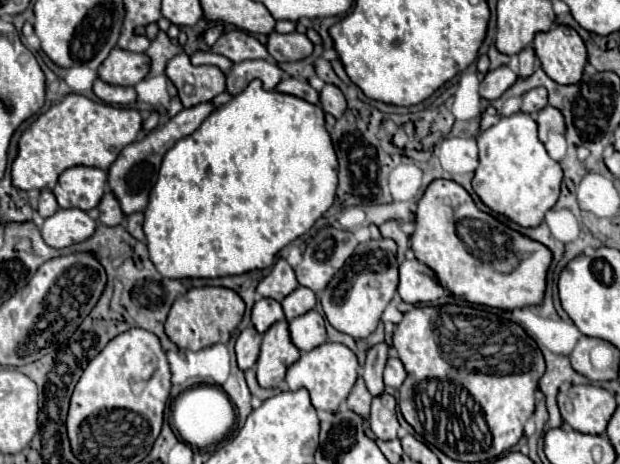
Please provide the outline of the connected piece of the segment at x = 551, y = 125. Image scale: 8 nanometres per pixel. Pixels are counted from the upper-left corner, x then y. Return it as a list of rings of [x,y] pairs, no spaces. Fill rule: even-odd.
[[[546,106],[542,112],[538,112],[536,116],[536,122],[538,122],[538,136],[542,142],[548,140],[550,134],[566,134],[566,122],[564,122],[564,116],[558,108],[554,106]]]

